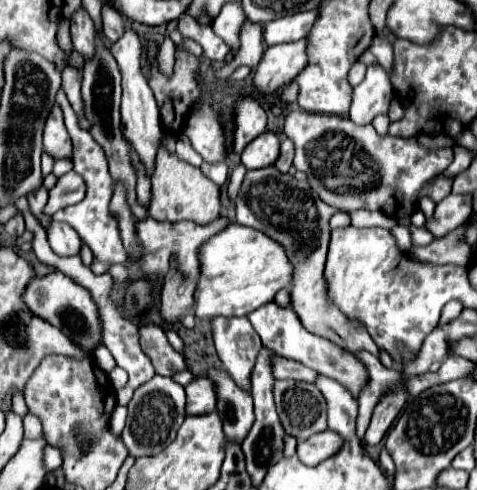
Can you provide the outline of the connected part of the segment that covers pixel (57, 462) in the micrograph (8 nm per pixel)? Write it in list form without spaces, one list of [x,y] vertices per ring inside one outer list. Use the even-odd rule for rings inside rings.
[[[46,445],[44,453],[44,463],[46,463],[46,471],[56,471],[62,467],[62,455],[58,453],[58,447],[50,447]]]

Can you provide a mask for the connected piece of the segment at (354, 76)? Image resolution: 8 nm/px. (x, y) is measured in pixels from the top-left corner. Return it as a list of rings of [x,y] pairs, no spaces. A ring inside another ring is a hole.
[[[354,63],[352,67],[350,67],[350,71],[348,71],[348,83],[354,87],[354,85],[358,85],[362,79],[364,79],[364,73],[366,73],[366,65],[362,65],[362,63]]]

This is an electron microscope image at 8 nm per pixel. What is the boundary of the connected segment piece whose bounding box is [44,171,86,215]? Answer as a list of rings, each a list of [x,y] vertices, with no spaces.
[[[74,171],[62,175],[56,183],[54,189],[50,189],[50,199],[46,203],[46,211],[48,215],[54,215],[56,211],[68,207],[68,205],[74,205],[74,203],[80,203],[86,195],[86,183],[82,181],[82,177]]]

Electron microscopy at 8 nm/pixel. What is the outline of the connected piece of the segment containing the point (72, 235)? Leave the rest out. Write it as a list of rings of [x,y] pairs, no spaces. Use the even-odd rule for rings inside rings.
[[[52,223],[48,229],[48,241],[54,253],[58,255],[80,255],[82,239],[78,233],[66,223]]]

